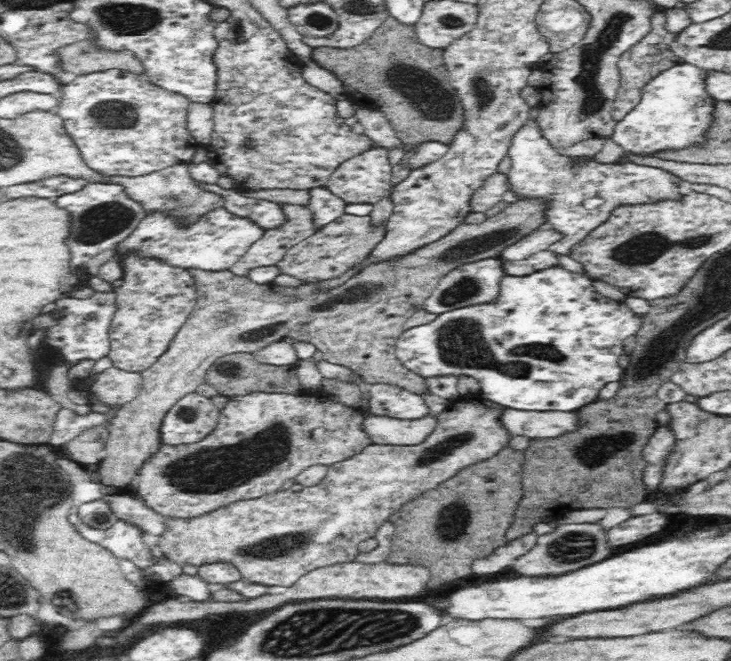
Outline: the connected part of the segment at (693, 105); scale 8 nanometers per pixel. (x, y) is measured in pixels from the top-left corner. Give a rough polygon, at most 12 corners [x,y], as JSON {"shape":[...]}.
{"shape":[[682,62],[641,88],[611,137],[635,154],[698,142],[715,101]]}

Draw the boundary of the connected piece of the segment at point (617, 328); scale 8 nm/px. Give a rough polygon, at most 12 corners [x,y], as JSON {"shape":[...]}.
{"shape":[[560,264],[406,329],[424,378],[575,412],[641,324]]}

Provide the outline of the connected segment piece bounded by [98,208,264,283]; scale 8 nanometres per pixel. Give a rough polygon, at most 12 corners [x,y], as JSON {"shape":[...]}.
{"shape":[[223,208],[189,229],[146,215],[100,268],[122,278],[127,248],[184,269],[230,272],[263,228]]}

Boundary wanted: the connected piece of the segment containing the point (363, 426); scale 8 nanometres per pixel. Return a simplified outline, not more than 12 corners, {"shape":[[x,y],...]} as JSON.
{"shape":[[365,414],[358,429],[370,444],[414,446],[436,425],[414,419]]}

